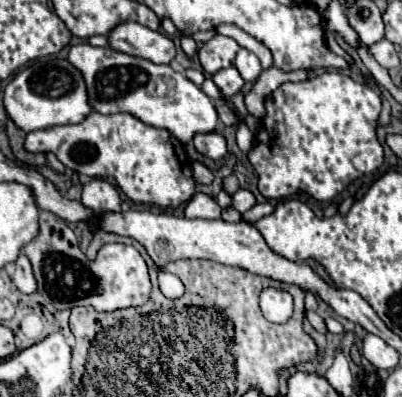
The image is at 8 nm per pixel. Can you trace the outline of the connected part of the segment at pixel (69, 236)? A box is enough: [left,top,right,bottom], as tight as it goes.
[23,211,151,311]

